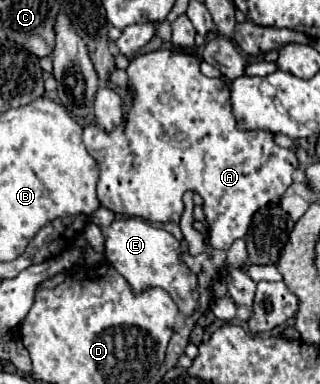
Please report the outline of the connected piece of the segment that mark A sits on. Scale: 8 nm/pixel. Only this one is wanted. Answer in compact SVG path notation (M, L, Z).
M156 49L150 53L144 53L140 57L134 57L128 65L128 79L134 91L134 105L128 113L128 119L122 127L116 127L112 133L102 131L98 125L90 125L84 127L84 145L88 149L88 153L98 161L100 165L100 181L98 181L98 199L100 205L112 213L120 213L120 215L128 215L128 217L140 217L152 223L166 223L166 221L180 221L180 215L184 211L184 203L182 203L182 195L184 191L194 191L204 199L204 213L206 213L206 221L210 227L210 245L214 249L228 249L236 239L244 237L248 231L248 225L252 221L252 215L256 213L256 209L260 209L260 205L270 205L272 201L278 201L284 191L292 185L292 175L298 167L296 155L292 149L282 149L274 143L272 133L260 133L260 131L252 131L252 133L244 133L236 129L236 121L232 121L232 109L228 109L228 87L222 79L210 79L206 75L200 73L200 61L190 55L190 53L180 53L180 51L172 51L172 49Z

